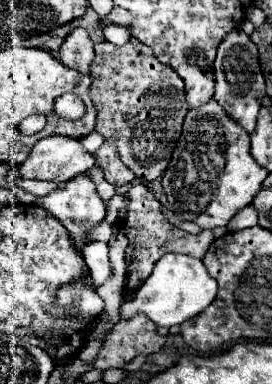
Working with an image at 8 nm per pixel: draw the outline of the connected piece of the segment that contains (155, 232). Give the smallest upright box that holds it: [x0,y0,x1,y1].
[122,184,214,302]

